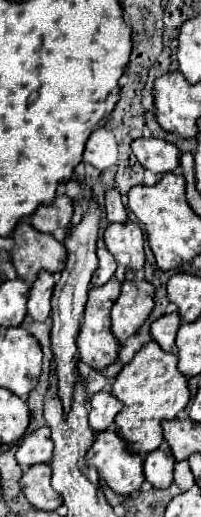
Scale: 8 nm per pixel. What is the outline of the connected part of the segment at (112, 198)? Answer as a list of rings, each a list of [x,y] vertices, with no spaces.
[[[116,189],[106,193],[106,217],[110,223],[126,223],[128,221],[126,207],[122,205],[120,193]]]

